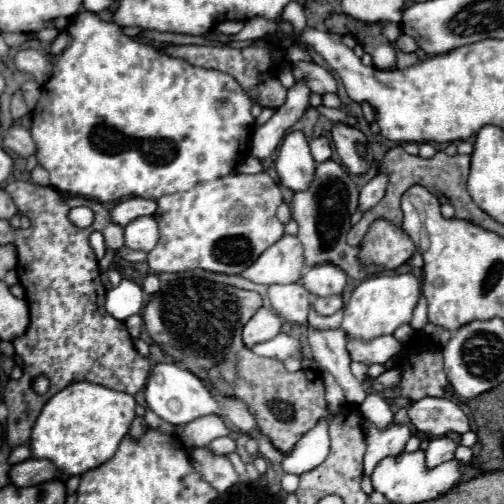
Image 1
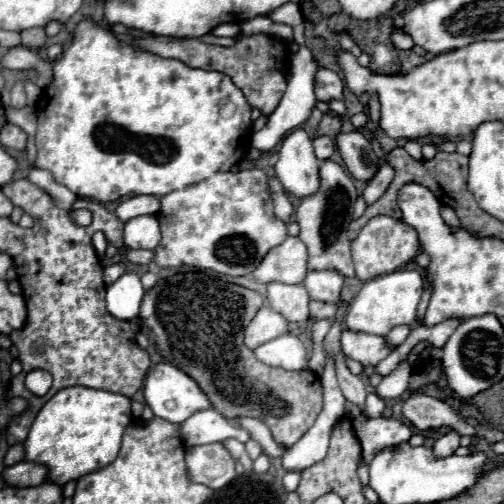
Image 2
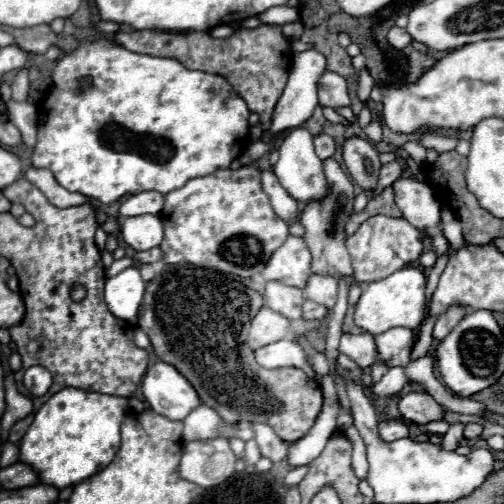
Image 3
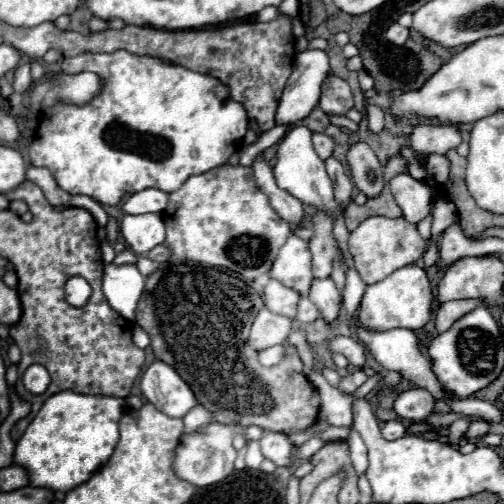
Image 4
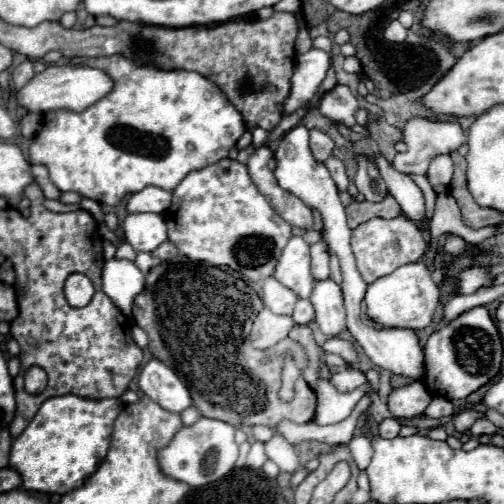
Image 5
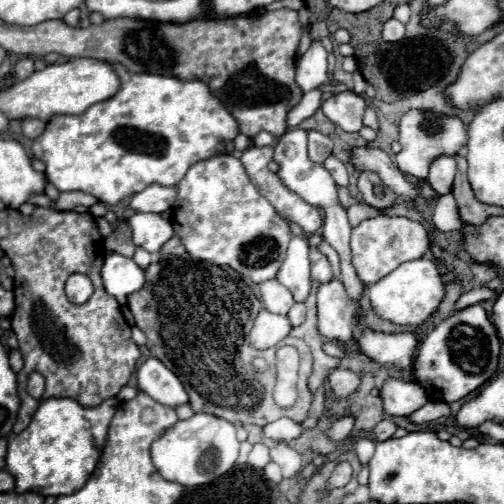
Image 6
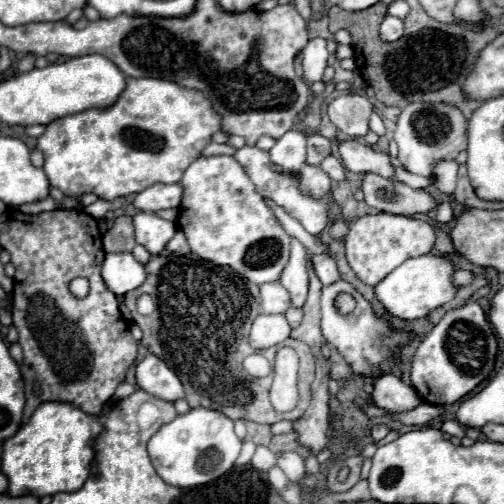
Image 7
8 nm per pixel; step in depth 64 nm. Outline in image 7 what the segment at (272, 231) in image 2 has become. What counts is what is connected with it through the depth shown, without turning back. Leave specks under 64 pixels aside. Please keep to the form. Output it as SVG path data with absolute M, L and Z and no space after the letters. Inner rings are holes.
M200 156L186 168L180 184L184 186L184 200L176 224L186 234L194 254L216 266L230 266L234 272L258 286L266 282L276 282L280 278L290 258L290 236L282 230L272 210L264 204L262 196L256 192L248 176L244 176L244 170L240 168L240 164L236 164L232 156Z

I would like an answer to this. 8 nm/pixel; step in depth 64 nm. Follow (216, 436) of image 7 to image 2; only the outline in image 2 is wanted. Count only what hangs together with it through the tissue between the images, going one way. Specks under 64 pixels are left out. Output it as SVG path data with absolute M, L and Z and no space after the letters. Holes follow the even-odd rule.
M222 442L192 446L186 450L186 472L192 482L204 484L212 490L224 488L224 484L236 478L236 460L224 448Z

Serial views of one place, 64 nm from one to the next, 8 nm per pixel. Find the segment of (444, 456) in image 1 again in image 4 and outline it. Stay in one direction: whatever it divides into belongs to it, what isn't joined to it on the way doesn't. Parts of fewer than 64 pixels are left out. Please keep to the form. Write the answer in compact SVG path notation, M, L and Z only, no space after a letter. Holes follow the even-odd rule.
M458 418L458 420L450 426L448 438L450 438L452 442L460 442L460 438L462 438L464 432L468 430L468 426L470 426L470 420L468 420L468 418Z

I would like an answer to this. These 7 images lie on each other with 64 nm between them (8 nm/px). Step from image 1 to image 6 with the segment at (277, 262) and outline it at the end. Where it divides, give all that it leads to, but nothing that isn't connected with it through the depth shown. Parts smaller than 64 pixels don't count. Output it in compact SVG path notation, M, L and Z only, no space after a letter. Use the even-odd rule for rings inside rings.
M292 238L288 246L288 256L278 272L278 282L284 284L296 302L304 302L310 292L310 260L308 260L308 244L304 238Z

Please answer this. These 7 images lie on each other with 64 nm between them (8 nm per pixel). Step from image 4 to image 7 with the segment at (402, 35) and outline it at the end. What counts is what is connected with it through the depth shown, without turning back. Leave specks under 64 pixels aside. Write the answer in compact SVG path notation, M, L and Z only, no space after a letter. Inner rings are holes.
M387 10L386 18L380 24L380 38L384 42L394 42L394 40L400 40L402 34L404 34L404 22L400 18L388 14Z

